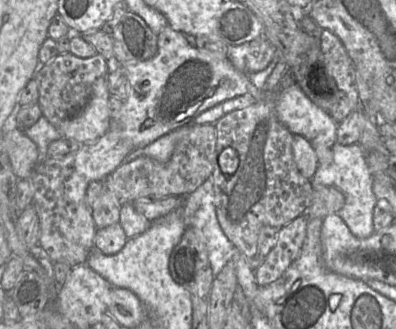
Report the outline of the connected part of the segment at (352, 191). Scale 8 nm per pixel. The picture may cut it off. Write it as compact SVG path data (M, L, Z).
M336 142L331 150L333 161L328 167L319 167L312 177L314 186L333 186L345 195L345 204L337 213L346 223L351 233L360 239L370 237L375 233L373 225L373 211L377 205L377 198L373 192L374 176L372 175L366 152L361 144L341 145Z

